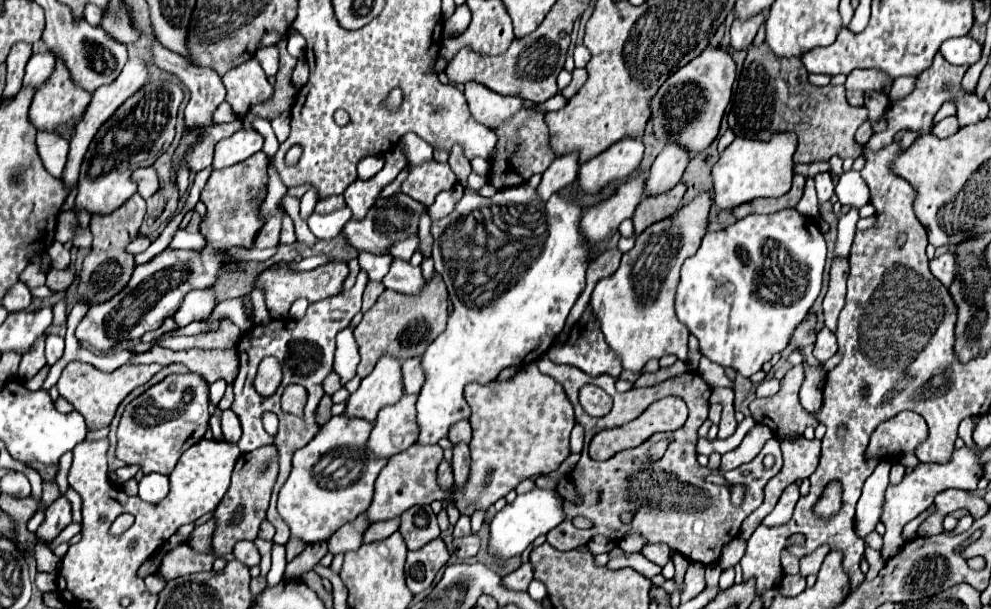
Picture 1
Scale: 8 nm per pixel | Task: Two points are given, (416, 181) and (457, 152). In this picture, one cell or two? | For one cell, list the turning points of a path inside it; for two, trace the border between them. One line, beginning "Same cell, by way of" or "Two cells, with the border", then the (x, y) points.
Two cells, with the border (447, 162), (450, 166), (450, 169), (452, 169), (452, 171), (454, 172), (454, 175), (456, 175), (456, 177), (458, 178), (458, 182)

